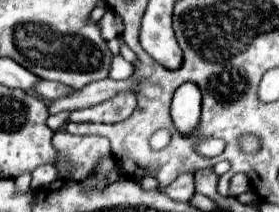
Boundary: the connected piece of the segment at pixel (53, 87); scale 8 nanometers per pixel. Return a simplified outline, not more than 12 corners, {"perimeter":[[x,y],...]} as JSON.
{"perimeter":[[41,81],[35,93],[47,101],[71,95],[57,81]]}

